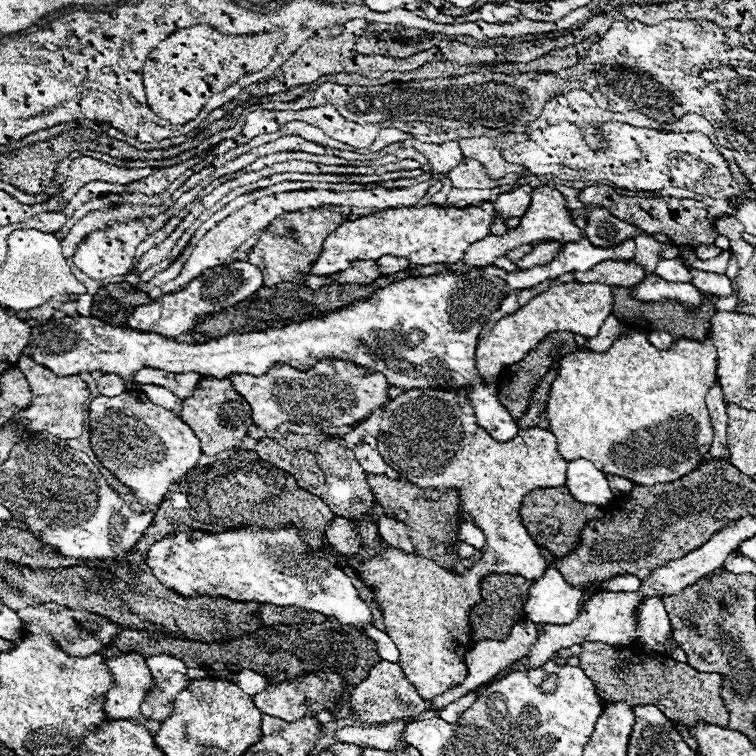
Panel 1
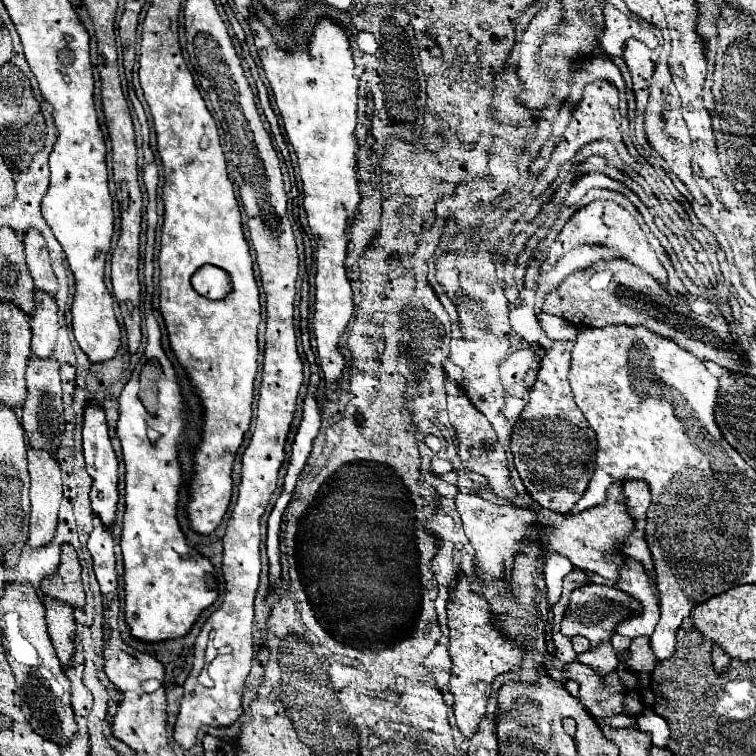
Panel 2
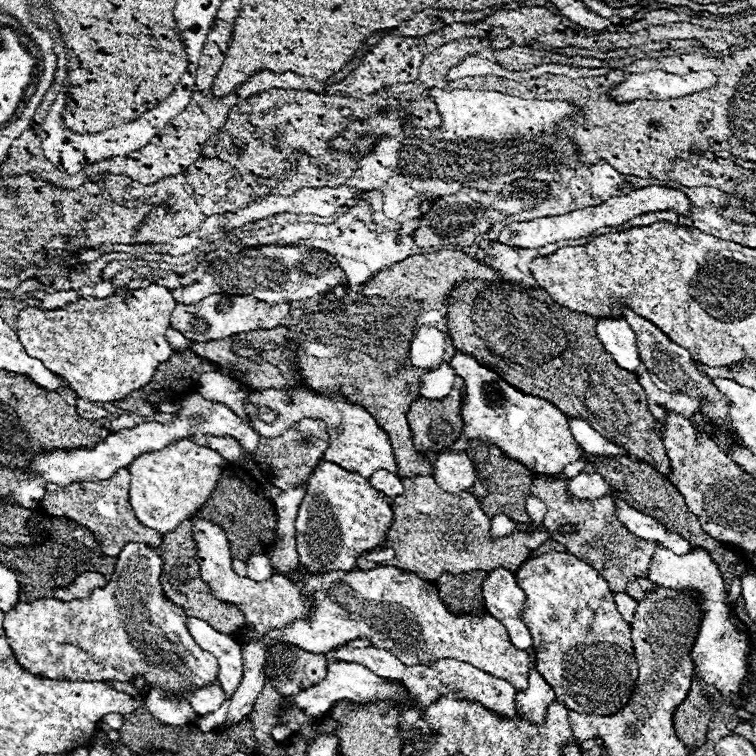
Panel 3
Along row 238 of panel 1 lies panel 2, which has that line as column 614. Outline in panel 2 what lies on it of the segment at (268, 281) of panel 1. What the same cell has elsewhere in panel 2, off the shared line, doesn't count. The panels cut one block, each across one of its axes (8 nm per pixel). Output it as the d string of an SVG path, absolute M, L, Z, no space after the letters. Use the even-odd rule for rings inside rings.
M624 258L610 262L596 262L580 272L570 274L562 284L552 290L542 304L542 312L560 316L574 326L646 326L652 332L670 338L678 346L686 348L700 360L712 360L732 374L744 374L746 356L738 348L738 342L732 338L728 322L724 320L716 302L694 294L670 294L668 288L654 282L650 274L642 272L638 266L630 264Z

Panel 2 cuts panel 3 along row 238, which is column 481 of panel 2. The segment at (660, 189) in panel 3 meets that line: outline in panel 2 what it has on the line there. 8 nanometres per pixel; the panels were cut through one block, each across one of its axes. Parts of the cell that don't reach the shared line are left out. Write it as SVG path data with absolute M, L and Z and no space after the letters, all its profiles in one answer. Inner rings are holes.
M614 484L614 488L610 488L610 492L606 494L606 504L594 506L580 514L550 512L542 506L534 506L534 508L496 506L468 492L458 494L456 508L458 508L458 514L462 516L466 536L470 544L476 548L476 566L480 568L482 578L488 582L494 582L492 576L502 574L504 560L518 554L524 546L524 540L530 540L530 542L534 540L546 552L566 556L578 570L594 572L602 578L616 580L622 564L618 548L620 544L624 544L628 534L636 528L632 516L626 512L626 502L628 500L624 496L622 484Z

